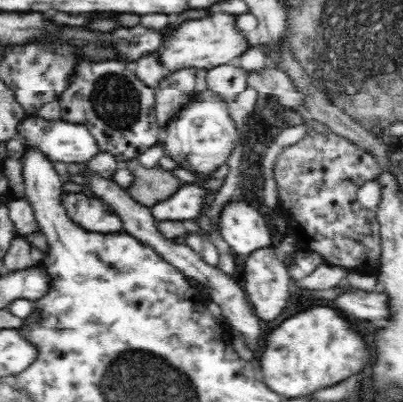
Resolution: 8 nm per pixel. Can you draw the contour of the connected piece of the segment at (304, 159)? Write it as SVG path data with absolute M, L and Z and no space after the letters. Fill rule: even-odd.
M319 128L318 132L310 130L302 140L282 147L281 153L272 165L272 176L276 185L280 213L288 221L287 234L294 237L303 250L314 252L318 250L324 252L324 248L328 248L332 240L336 240L336 252L332 256L330 254L322 256L327 264L332 262L334 266L371 274L378 272L379 257L382 256L379 224L375 211L363 207L358 202L358 190L381 172L380 164L372 153L358 148L345 136L338 136L330 130L328 134L324 134Z

